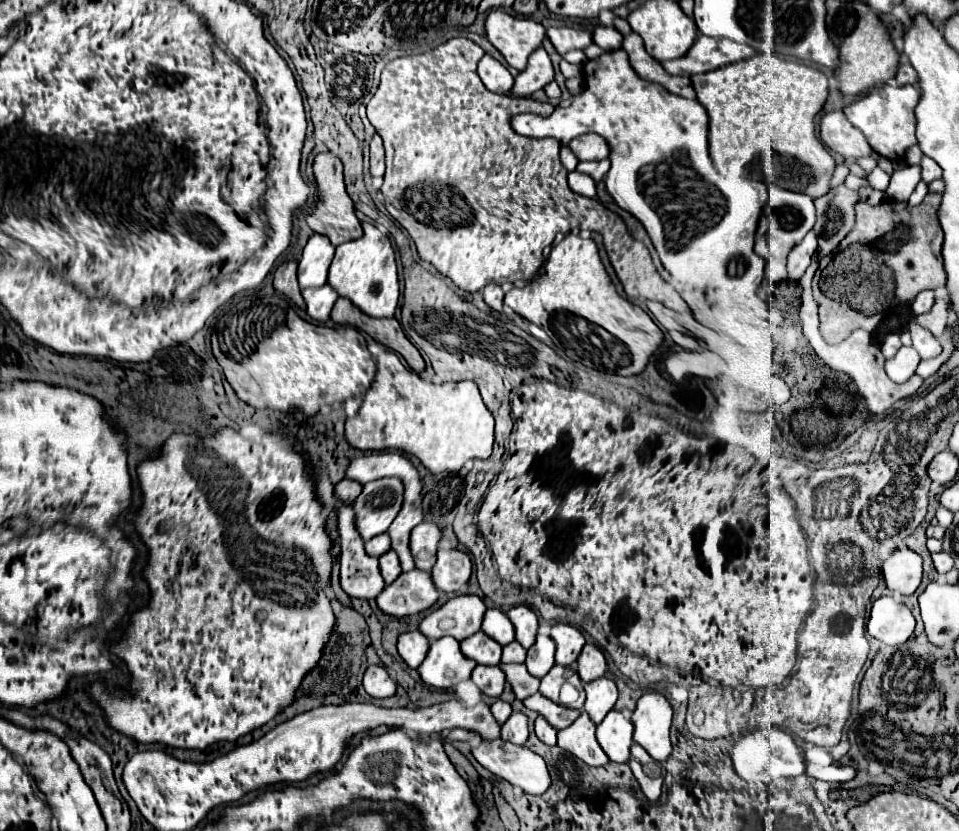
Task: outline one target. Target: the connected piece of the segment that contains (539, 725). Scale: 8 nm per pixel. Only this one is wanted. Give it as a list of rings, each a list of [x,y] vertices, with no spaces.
[[[538,717],[536,723],[534,723],[534,729],[536,729],[536,735],[542,743],[546,745],[556,745],[556,729],[544,719],[544,717]]]

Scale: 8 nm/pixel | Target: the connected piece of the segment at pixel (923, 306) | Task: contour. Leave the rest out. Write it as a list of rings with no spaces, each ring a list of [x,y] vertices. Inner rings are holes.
[[[922,291],[912,303],[912,311],[914,315],[922,315],[922,313],[928,313],[932,305],[934,305],[934,291]]]

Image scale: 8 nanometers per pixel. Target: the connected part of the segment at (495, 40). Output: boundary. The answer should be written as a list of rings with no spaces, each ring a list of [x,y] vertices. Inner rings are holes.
[[[494,9],[486,19],[488,41],[504,55],[510,67],[522,71],[530,53],[534,53],[544,41],[544,27],[532,19],[518,19],[502,9]]]

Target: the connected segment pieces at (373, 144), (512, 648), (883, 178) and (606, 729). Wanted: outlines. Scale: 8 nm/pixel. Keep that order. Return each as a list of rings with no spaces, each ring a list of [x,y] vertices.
[[[374,135],[370,141],[370,173],[372,177],[384,175],[384,147],[380,135]]]
[[[512,641],[502,651],[502,663],[524,663],[526,661],[526,649],[518,645],[518,641]]]
[[[874,167],[872,173],[868,175],[868,183],[870,183],[874,189],[886,191],[886,187],[888,187],[888,183],[890,183],[890,177],[888,177],[880,167]]]
[[[610,711],[596,729],[596,737],[610,761],[626,763],[630,759],[634,725],[620,711]]]

